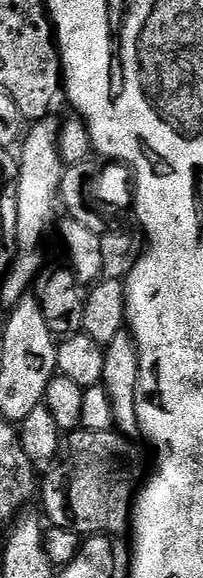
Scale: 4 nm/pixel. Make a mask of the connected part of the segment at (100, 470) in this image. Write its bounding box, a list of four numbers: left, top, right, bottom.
[38,429,144,536]

